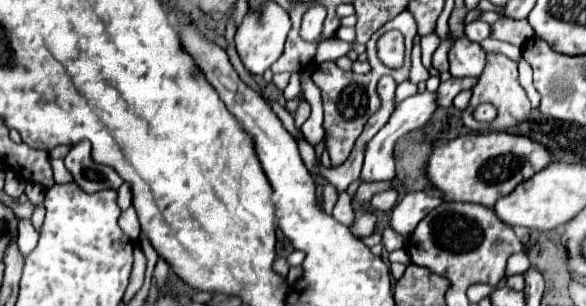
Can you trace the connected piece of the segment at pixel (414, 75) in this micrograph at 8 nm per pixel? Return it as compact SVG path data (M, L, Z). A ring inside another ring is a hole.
M416 44L416 46L414 46L414 50L412 50L412 68L410 68L410 82L418 84L418 82L424 82L424 80L428 80L428 78L430 78L430 74L428 74L428 70L424 68L422 60L420 60L420 46Z

